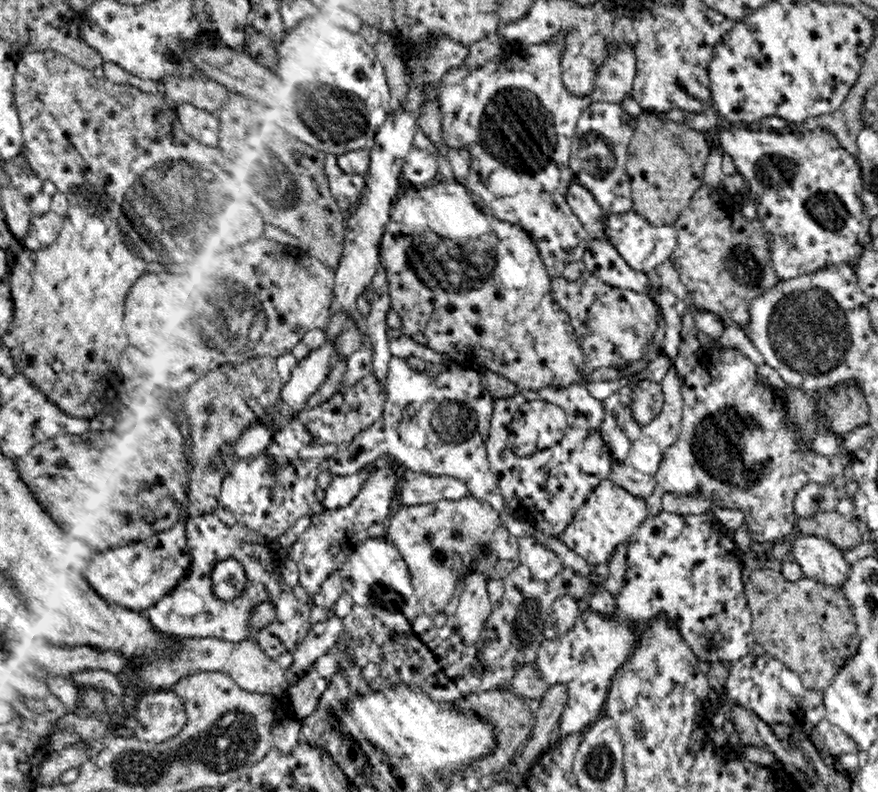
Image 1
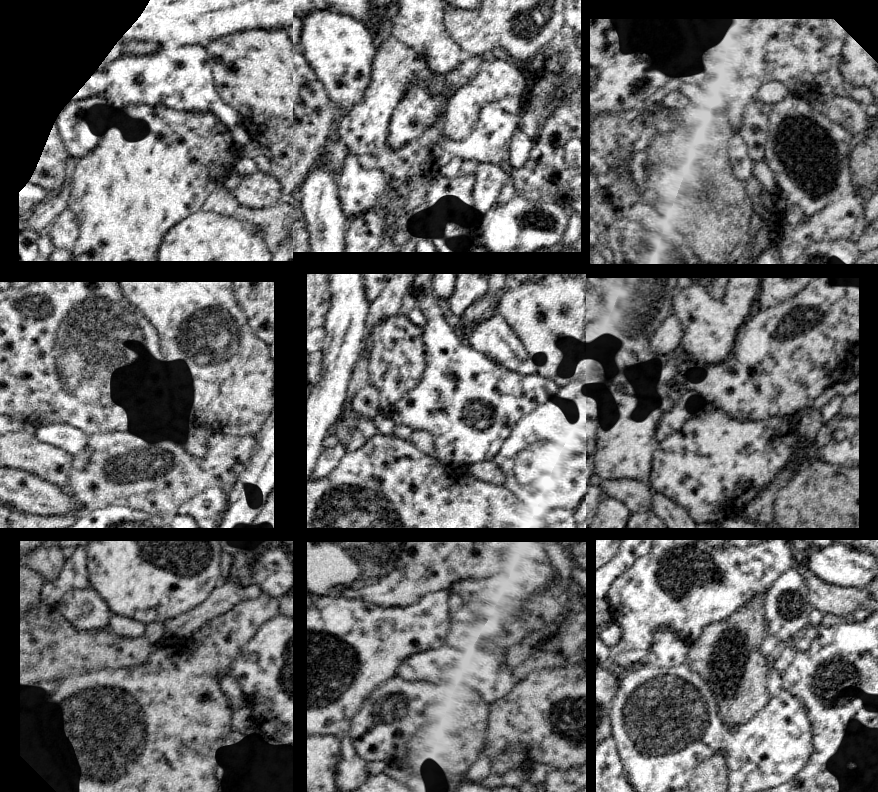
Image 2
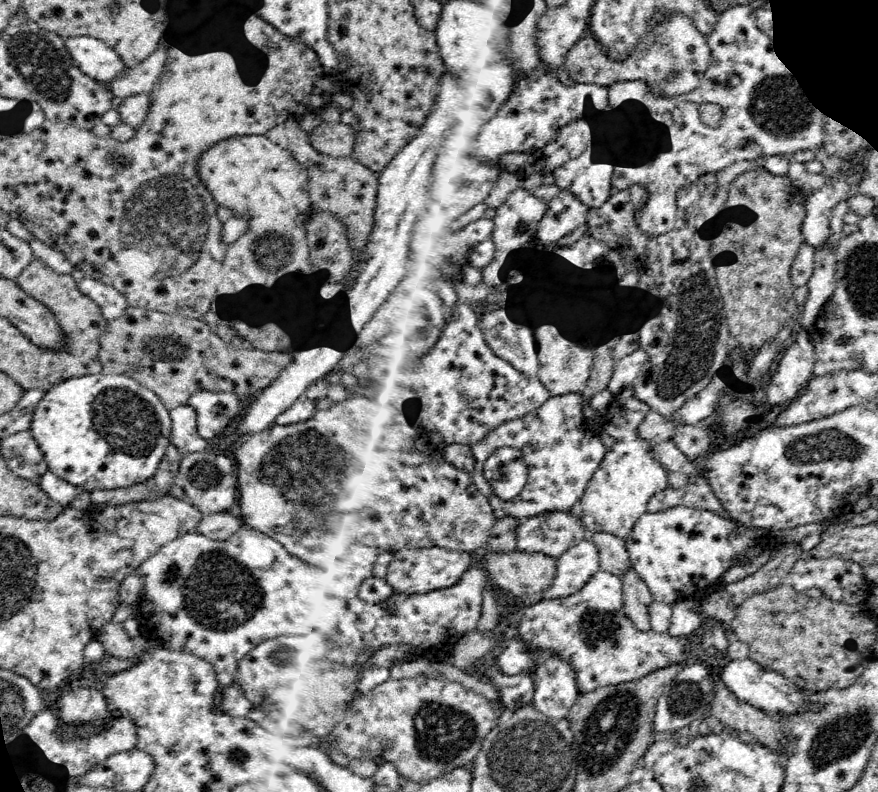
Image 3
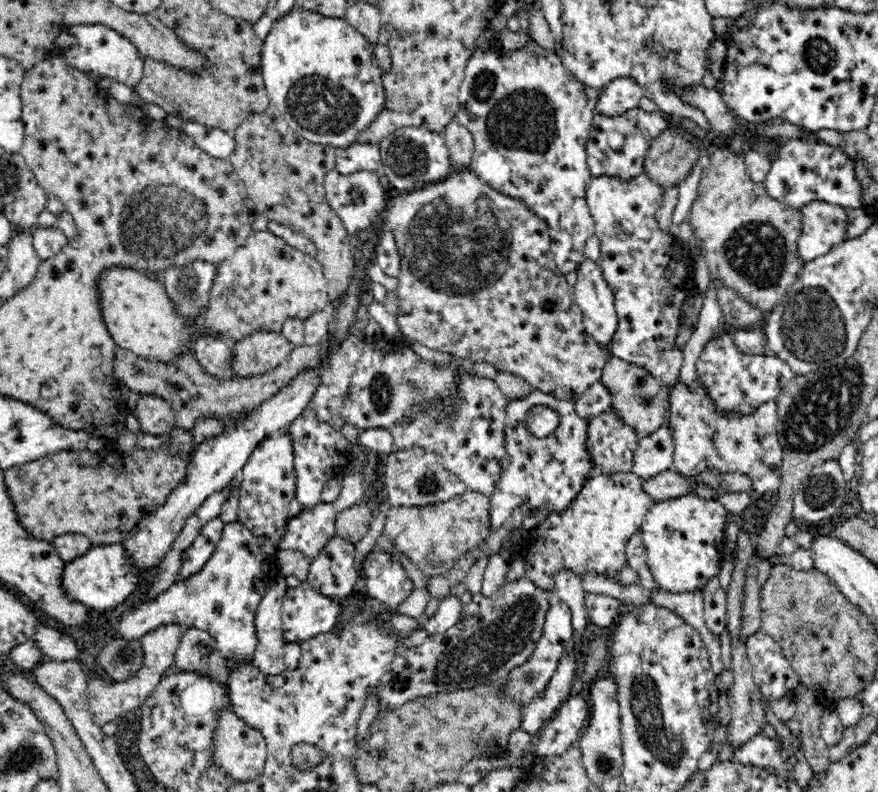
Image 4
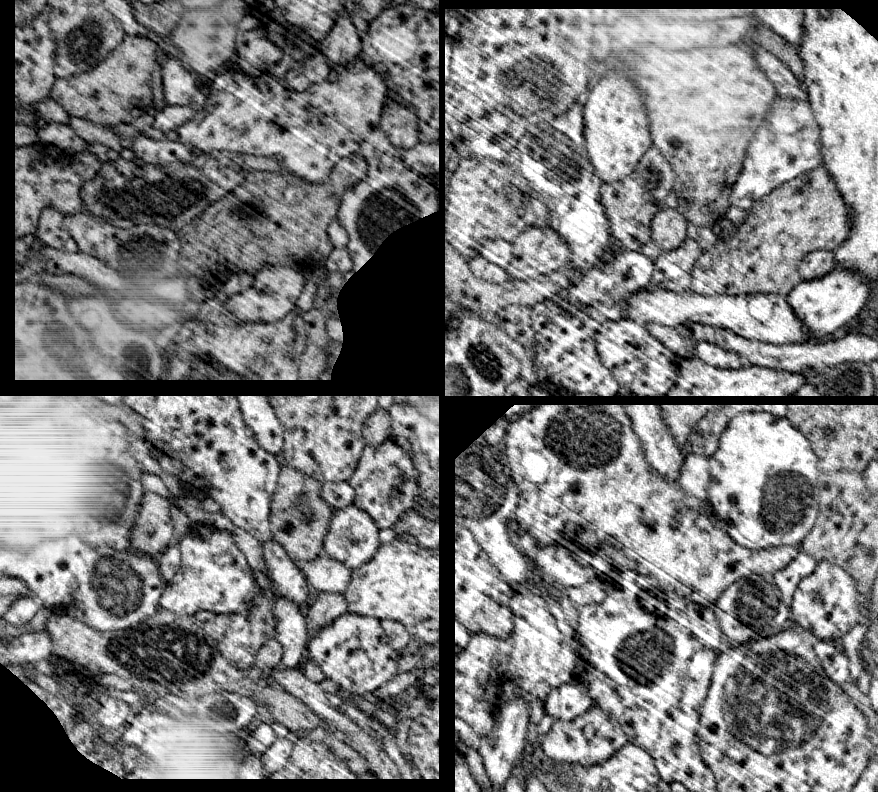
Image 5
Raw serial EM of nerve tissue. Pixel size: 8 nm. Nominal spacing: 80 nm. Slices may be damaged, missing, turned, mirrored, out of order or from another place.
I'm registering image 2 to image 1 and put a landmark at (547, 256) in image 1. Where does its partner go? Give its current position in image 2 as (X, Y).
(425, 601)

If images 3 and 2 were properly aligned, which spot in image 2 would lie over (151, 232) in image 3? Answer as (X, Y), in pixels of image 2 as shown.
(88, 361)

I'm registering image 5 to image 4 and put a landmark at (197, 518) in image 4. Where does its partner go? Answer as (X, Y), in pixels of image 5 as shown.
(705, 332)

